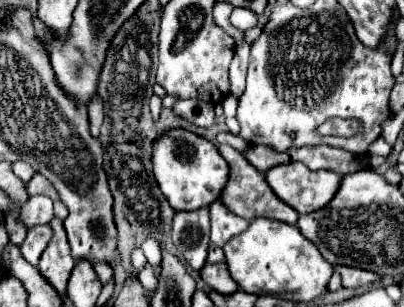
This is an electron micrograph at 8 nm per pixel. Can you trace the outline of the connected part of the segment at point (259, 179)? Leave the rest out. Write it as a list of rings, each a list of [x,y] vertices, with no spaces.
[[[218,146],[218,152],[230,164],[230,180],[228,180],[228,184],[226,184],[224,192],[222,192],[222,204],[230,212],[234,212],[236,216],[240,216],[244,220],[254,220],[258,216],[264,216],[264,218],[274,218],[274,220],[280,220],[280,222],[286,222],[286,224],[296,224],[298,212],[294,212],[286,202],[282,202],[270,190],[264,172],[254,170],[254,166],[250,166],[250,162],[246,162],[246,158],[238,150],[234,150],[232,146]]]

